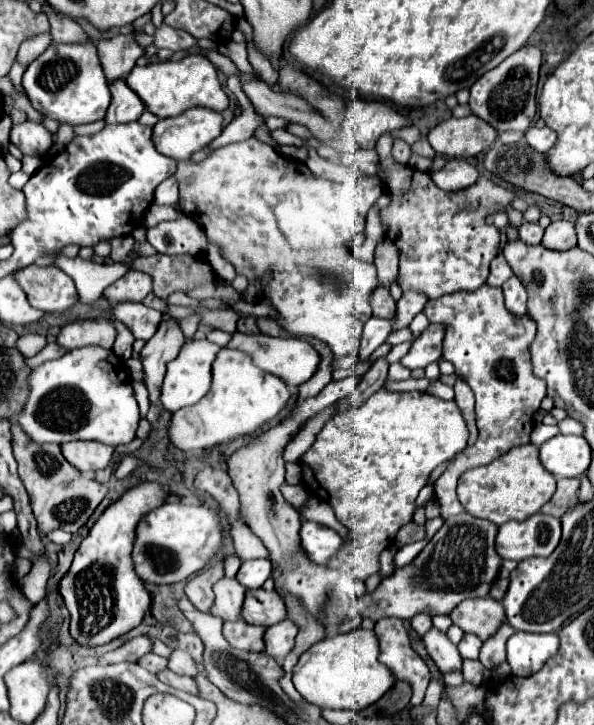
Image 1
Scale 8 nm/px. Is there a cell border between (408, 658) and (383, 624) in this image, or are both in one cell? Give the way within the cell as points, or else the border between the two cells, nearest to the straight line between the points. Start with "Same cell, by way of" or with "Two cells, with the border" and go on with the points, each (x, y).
Same cell, by way of (394, 641)

